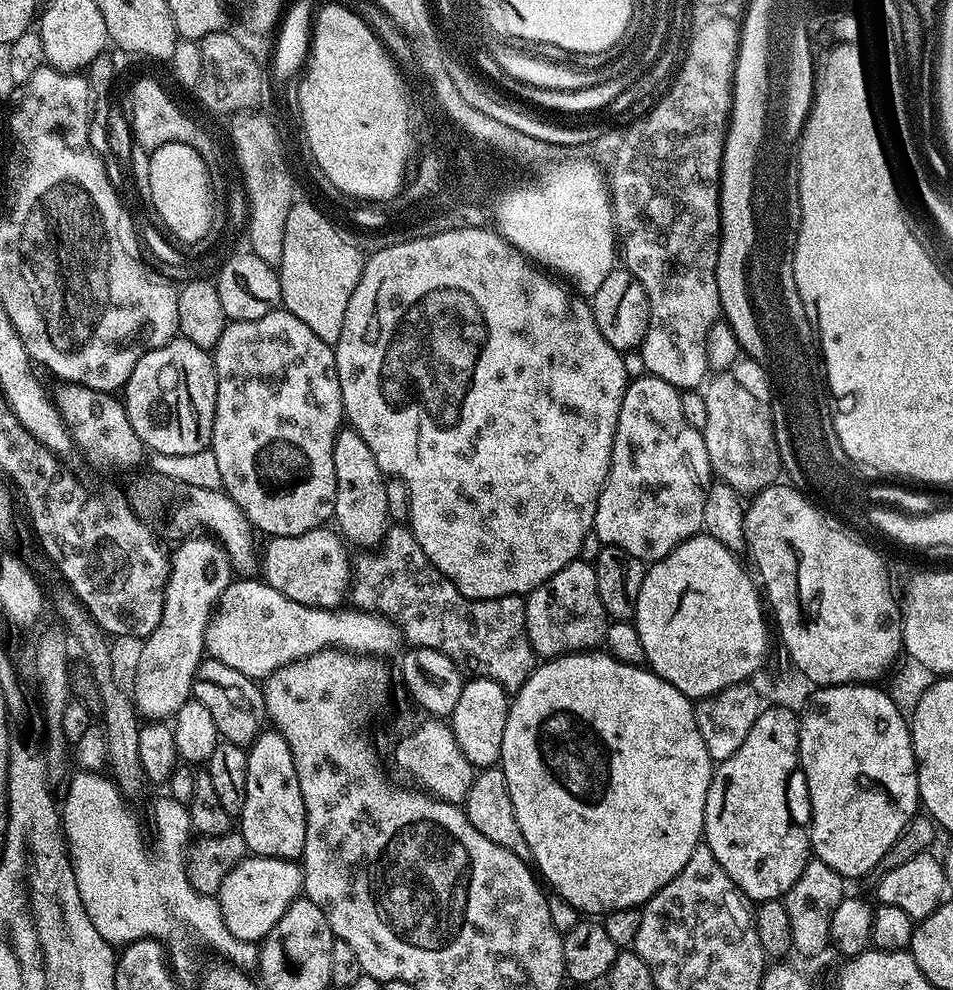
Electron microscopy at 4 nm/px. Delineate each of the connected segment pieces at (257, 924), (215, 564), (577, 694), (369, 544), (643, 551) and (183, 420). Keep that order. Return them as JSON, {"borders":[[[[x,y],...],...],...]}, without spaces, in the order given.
{"borders":[[[[249,855],[238,862],[226,874],[218,899],[224,925],[234,939],[263,941],[264,936],[276,925],[278,918],[301,895],[304,887],[304,874],[299,863],[291,860],[275,860],[269,856]]],[[[188,538],[175,545],[170,556],[170,571],[168,573],[168,585],[164,591],[164,605],[162,606],[162,618],[158,626],[149,636],[143,637],[144,645],[138,661],[136,673],[130,681],[130,693],[135,703],[137,712],[145,721],[164,722],[175,717],[176,711],[192,695],[192,679],[198,670],[201,660],[205,659],[204,631],[208,620],[212,616],[212,610],[216,607],[217,600],[226,590],[226,586],[234,579],[232,564],[228,560],[223,548],[215,539],[196,540]]],[[[589,650],[548,658],[533,670],[528,681],[509,703],[499,762],[499,767],[506,774],[506,786],[510,790],[510,802],[514,802],[514,814],[518,818],[522,838],[526,838],[526,846],[530,846],[532,851],[531,863],[535,871],[546,884],[548,879],[547,887],[552,887],[555,895],[574,906],[577,913],[592,918],[600,918],[606,912],[623,908],[640,908],[658,890],[662,890],[666,882],[673,880],[686,862],[690,862],[694,846],[702,843],[706,794],[710,790],[714,771],[713,758],[706,750],[706,742],[702,742],[702,734],[698,730],[693,701],[647,667],[624,664],[610,654],[596,655],[600,654]]],[[[351,426],[341,427],[340,433],[336,436],[334,470],[336,471],[334,524],[339,535],[349,545],[357,544],[360,550],[375,549],[384,543],[390,527],[386,502],[386,477],[381,472],[374,454],[370,454],[370,446],[362,442],[362,438]]],[[[645,374],[629,379],[622,410],[618,410],[618,426],[614,430],[612,465],[608,467],[608,479],[600,490],[592,532],[601,545],[613,544],[645,562],[661,560],[682,541],[703,529],[704,493],[713,480],[703,431],[686,422],[678,389],[657,376]]],[[[183,338],[169,340],[160,348],[147,352],[134,366],[130,378],[122,389],[122,403],[130,418],[130,426],[134,426],[134,434],[138,434],[145,449],[161,456],[198,454],[198,450],[207,448],[212,443],[216,409],[216,365],[213,357],[205,349],[194,346],[194,342],[189,340]]]]}

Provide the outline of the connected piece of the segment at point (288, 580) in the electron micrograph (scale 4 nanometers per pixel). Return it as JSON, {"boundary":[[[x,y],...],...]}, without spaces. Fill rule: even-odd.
{"boundary":[[[321,526],[297,536],[273,536],[267,543],[268,549],[262,552],[262,576],[267,584],[278,590],[278,594],[286,594],[286,598],[302,602],[307,608],[336,610],[343,605],[340,603],[346,600],[352,587],[354,564],[350,556],[348,560],[349,549],[345,541],[331,527]]]}

